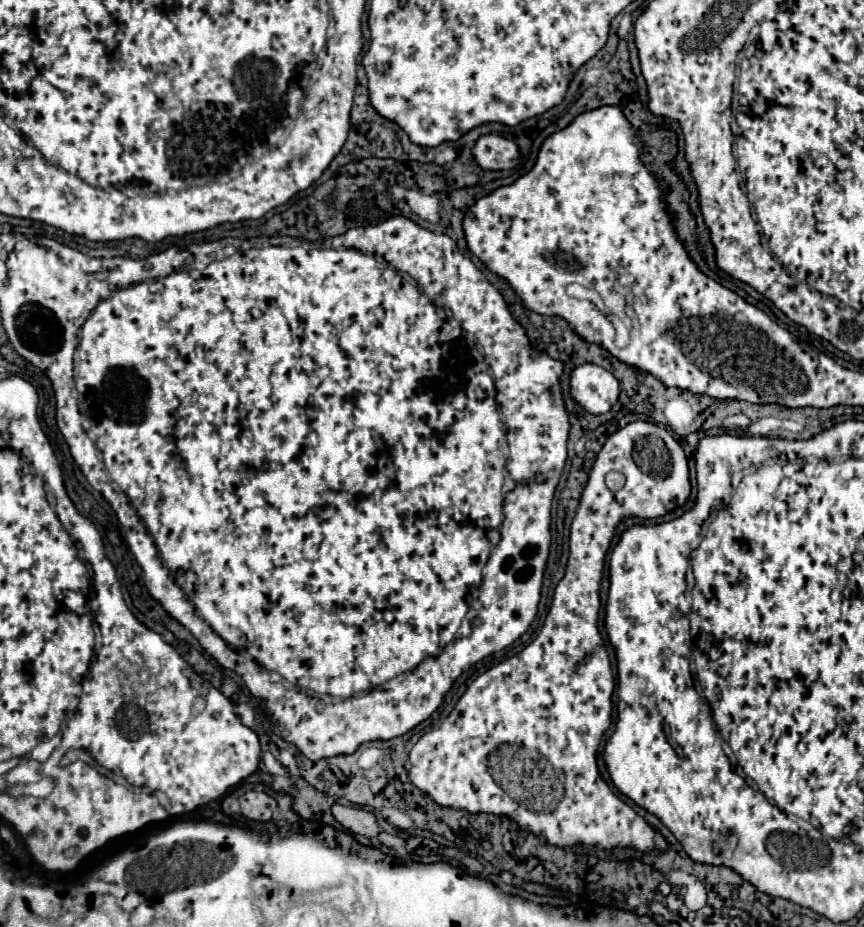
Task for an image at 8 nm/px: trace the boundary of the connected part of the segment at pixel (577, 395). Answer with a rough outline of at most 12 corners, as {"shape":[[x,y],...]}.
{"shape":[[598,364],[570,376],[570,394],[590,414],[618,402],[620,382]]}

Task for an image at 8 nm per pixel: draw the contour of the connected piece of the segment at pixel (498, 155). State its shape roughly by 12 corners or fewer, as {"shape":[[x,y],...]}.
{"shape":[[504,136],[478,138],[474,156],[484,170],[510,170],[520,148]]}

